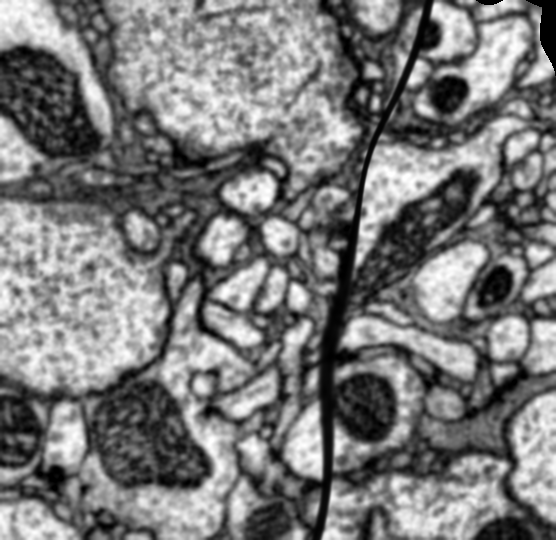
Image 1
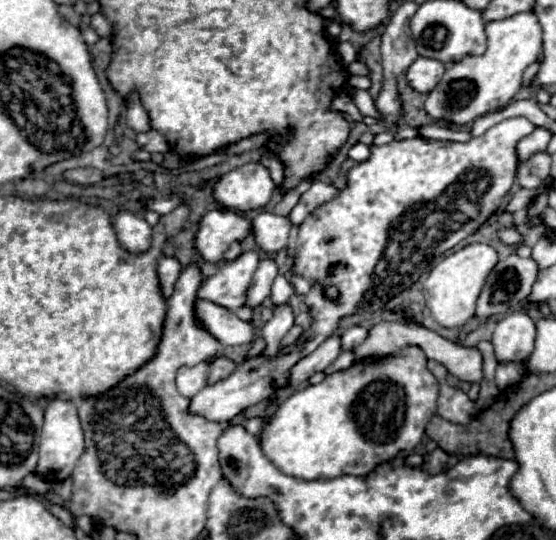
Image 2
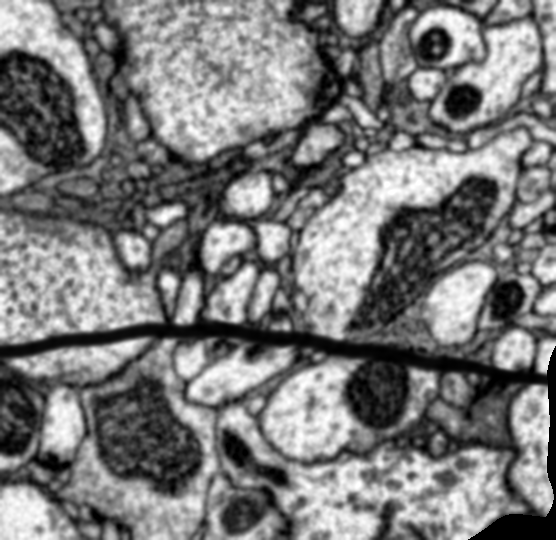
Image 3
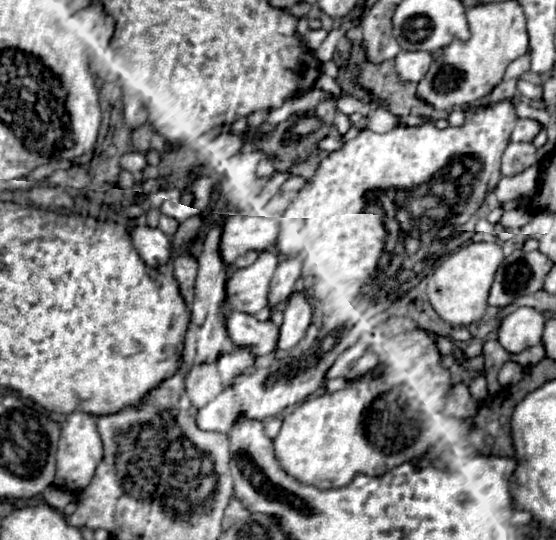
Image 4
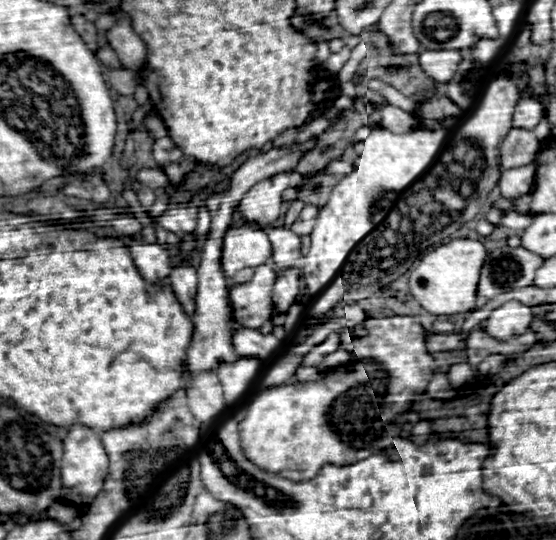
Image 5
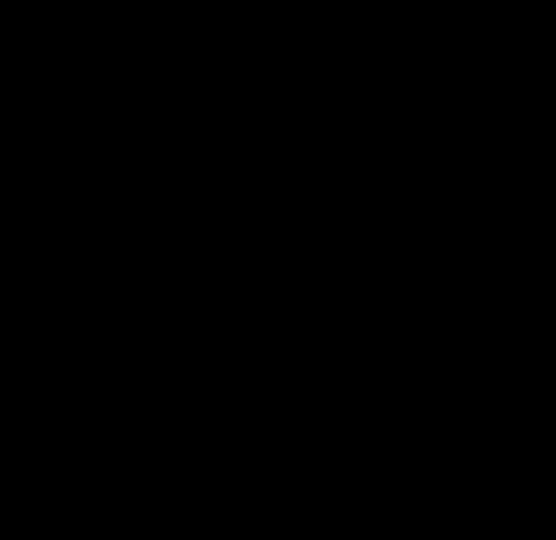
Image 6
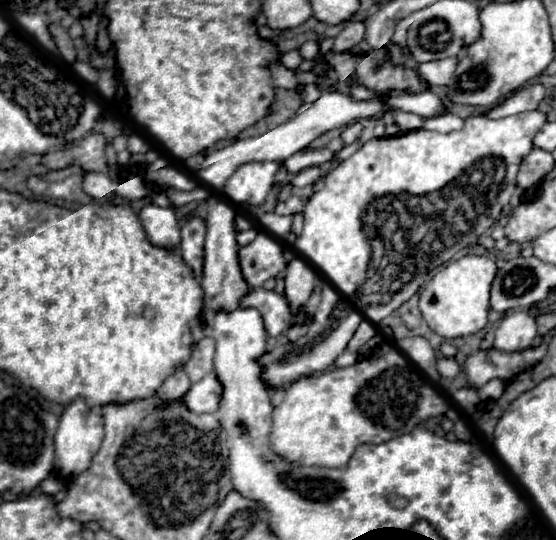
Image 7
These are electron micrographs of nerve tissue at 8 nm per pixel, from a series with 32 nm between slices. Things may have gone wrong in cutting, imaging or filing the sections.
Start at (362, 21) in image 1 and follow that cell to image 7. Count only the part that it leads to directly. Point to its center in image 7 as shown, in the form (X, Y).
(334, 0)

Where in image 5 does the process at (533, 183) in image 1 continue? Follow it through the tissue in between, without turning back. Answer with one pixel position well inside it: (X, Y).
(520, 148)

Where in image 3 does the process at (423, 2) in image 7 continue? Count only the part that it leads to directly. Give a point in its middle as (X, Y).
(397, 58)

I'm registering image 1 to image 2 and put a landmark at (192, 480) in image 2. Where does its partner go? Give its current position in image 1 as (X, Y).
(207, 483)

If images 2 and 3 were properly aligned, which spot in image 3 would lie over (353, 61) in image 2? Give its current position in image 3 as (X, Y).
(353, 71)

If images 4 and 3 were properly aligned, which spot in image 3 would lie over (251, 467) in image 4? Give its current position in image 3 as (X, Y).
(236, 444)

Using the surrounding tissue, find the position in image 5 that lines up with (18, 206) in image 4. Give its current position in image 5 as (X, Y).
(15, 214)

